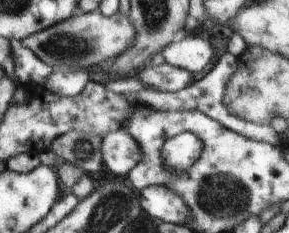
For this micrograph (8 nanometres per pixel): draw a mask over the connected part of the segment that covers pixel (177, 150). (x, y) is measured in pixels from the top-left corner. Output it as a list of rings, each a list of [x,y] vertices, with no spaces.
[[[182,132],[164,141],[161,156],[167,166],[175,172],[181,172],[191,167],[199,159],[202,142],[195,133]]]

